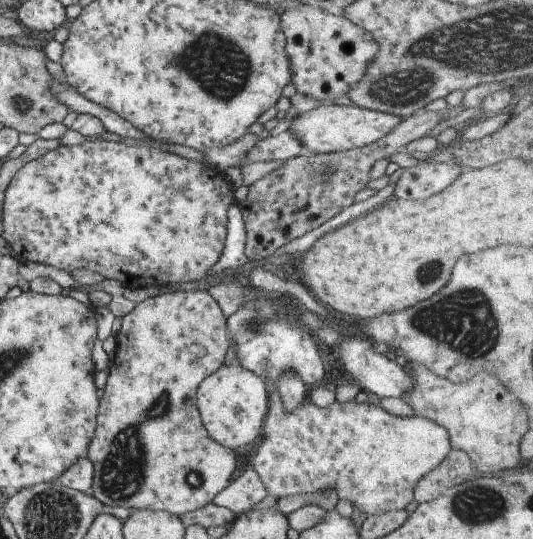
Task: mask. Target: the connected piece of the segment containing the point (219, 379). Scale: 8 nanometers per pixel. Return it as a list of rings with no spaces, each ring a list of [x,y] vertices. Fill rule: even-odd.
[[[237,363],[221,364],[197,386],[196,408],[208,436],[224,448],[241,452],[245,445],[256,443],[261,436],[262,421],[268,411],[266,387],[255,372]]]

